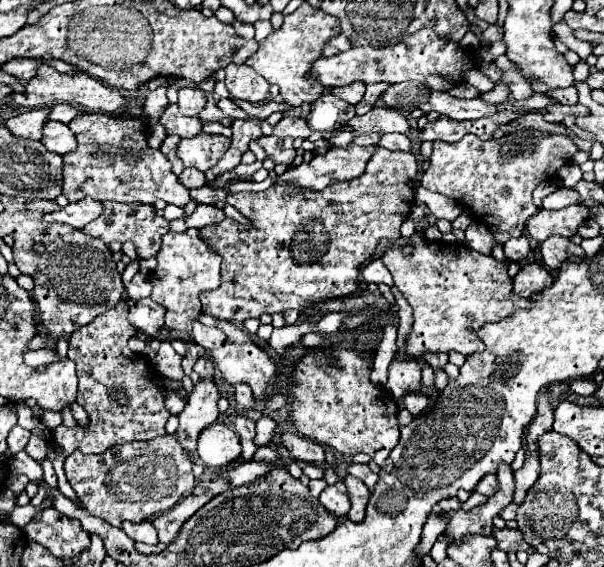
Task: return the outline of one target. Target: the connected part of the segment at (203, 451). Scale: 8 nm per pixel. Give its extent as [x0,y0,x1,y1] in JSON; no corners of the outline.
[198,423,242,467]

